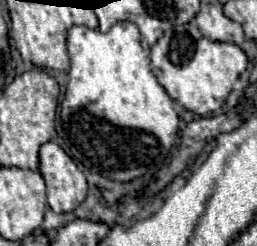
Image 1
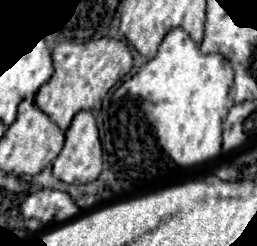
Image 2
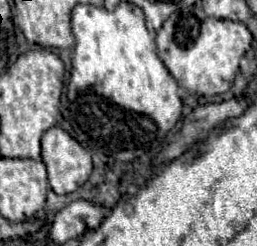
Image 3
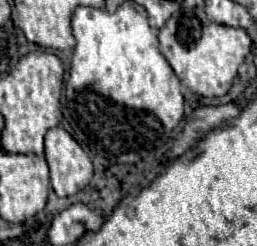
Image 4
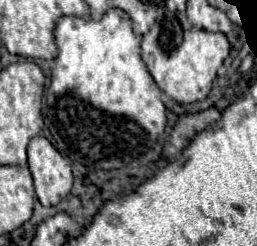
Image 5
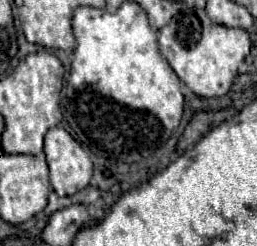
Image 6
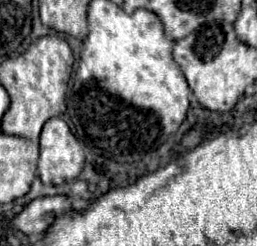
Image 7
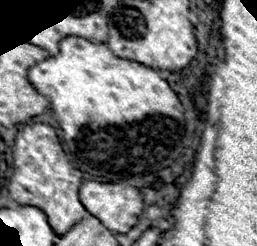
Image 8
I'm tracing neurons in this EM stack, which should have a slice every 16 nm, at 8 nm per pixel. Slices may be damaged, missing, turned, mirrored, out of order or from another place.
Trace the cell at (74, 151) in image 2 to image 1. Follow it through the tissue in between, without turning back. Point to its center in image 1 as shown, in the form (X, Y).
(66, 186)

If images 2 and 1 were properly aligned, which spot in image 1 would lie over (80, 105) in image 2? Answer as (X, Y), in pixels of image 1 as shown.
(39, 142)

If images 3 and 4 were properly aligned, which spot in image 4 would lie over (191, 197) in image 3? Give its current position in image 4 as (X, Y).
(191, 195)

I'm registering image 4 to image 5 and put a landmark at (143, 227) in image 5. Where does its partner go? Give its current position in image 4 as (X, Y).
(155, 218)

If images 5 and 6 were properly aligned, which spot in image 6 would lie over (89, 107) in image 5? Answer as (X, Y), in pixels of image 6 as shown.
(111, 103)

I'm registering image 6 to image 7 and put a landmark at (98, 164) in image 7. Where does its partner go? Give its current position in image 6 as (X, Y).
(106, 168)

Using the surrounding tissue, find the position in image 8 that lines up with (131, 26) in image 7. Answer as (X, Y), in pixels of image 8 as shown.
(69, 60)

